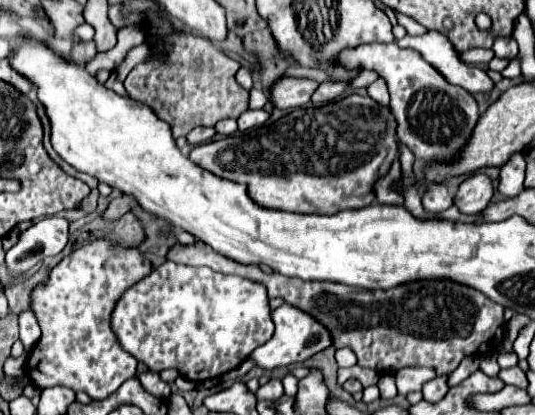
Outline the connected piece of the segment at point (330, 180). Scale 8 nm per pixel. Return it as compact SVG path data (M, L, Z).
M349 95L341 101L333 101L321 107L299 107L289 115L261 125L257 129L237 133L225 139L203 143L191 149L189 157L193 163L221 175L223 179L245 183L251 199L263 203L263 207L275 207L295 213L337 213L343 209L367 207L375 201L373 185L381 177L381 165L393 149L393 161L399 157L397 121L389 105L379 105L369 95Z

